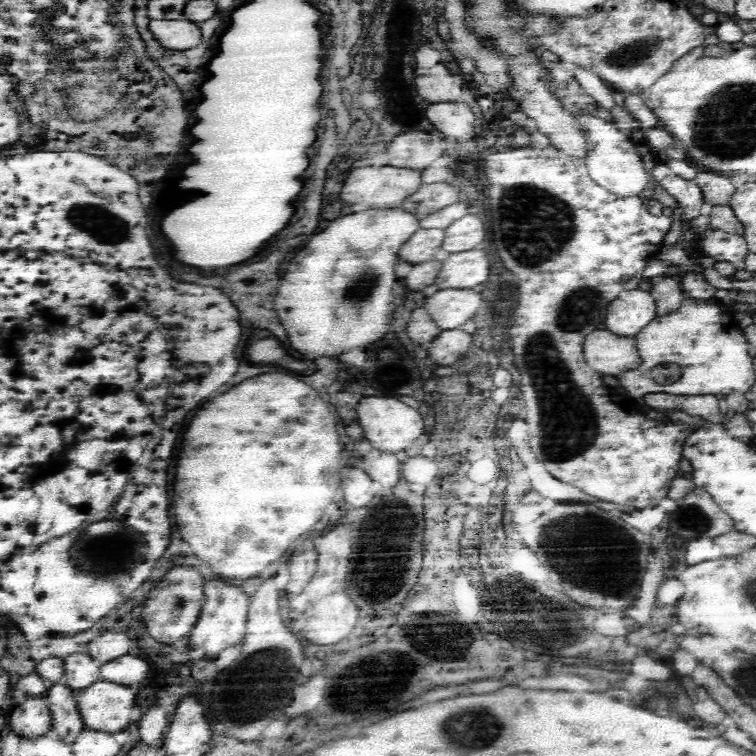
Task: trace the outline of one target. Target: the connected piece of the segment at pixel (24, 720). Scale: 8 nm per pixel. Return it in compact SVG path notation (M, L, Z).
M42 696L24 700L10 716L10 726L22 738L34 738L42 734L52 734L52 714L50 706Z

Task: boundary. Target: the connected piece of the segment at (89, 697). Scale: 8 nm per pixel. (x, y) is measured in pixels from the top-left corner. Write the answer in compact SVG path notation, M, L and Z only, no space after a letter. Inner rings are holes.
M98 680L78 692L78 710L86 730L116 734L124 732L132 722L132 708L138 696L130 686Z

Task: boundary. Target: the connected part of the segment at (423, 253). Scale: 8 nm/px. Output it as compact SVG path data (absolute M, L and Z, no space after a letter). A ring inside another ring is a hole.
M430 228L430 230L418 230L400 250L400 258L410 262L412 266L424 264L428 260L434 260L444 244L446 230L440 228Z

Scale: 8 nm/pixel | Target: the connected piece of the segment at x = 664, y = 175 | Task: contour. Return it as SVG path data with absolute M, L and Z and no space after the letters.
M656 164L652 170L652 178L670 194L676 198L678 208L684 210L684 220L686 222L694 222L700 216L702 206L706 204L704 192L700 188L700 184L696 180L684 180L678 174L672 172L672 168L668 168L668 164Z

